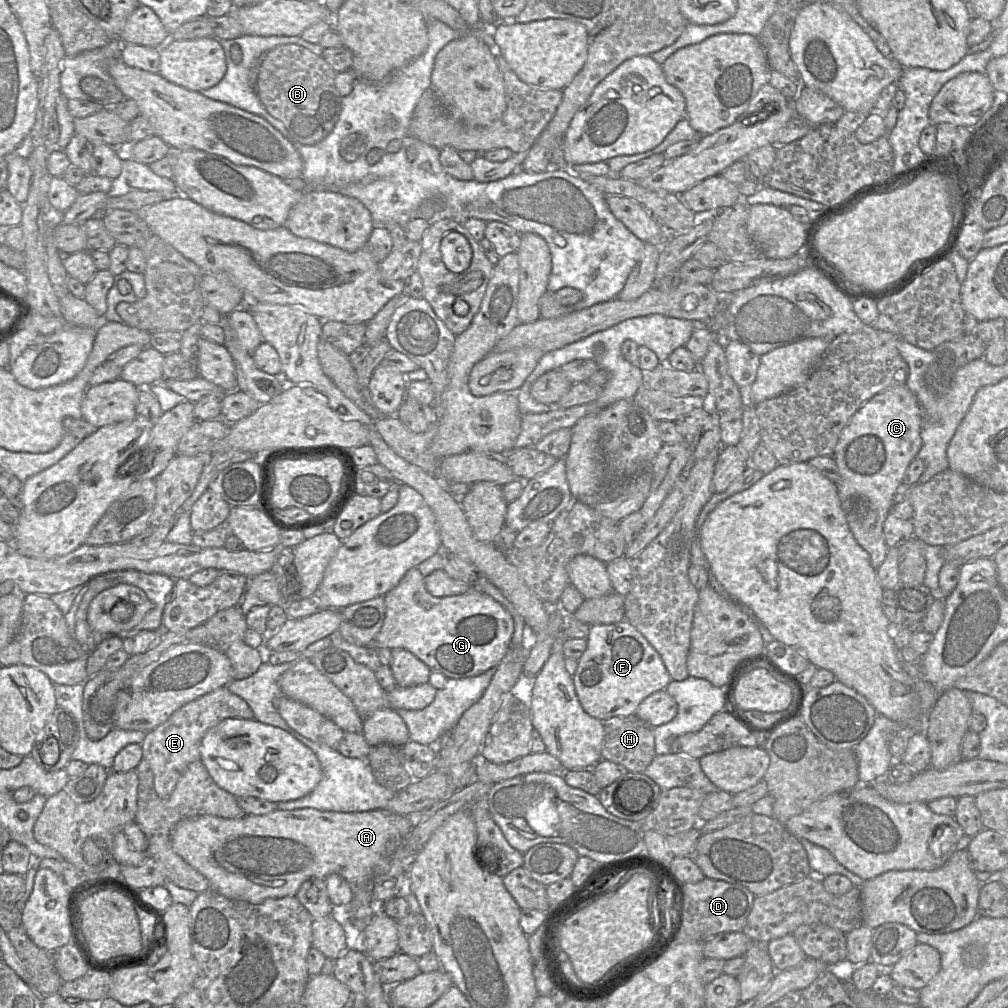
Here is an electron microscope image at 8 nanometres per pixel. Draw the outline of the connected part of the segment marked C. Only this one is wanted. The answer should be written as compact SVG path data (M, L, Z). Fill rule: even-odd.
M906 384L887 388L882 392L876 394L872 398L870 398L868 401L866 401L860 407L860 409L851 417L851 419L848 421L846 426L841 431L838 443L834 450L833 458L837 463L840 474L840 480L835 484L837 487L841 507L843 509L843 512L845 513L850 531L852 532L858 544L869 554L871 565L876 570L884 562L888 552L888 546L886 544L884 535L884 522L887 518L887 515L890 513L890 508L892 506L892 501L895 494L899 492L901 489L903 489L903 479L907 468L909 467L911 462L917 457L917 454L922 447L921 430L923 420L924 420L923 411L922 408L920 407L918 399L913 394L913 392L907 387Z

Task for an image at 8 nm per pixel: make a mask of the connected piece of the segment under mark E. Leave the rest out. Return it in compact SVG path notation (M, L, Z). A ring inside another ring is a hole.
M228 687L218 688L207 693L179 708L164 723L149 731L141 743L142 759L149 763L154 774L154 788L158 796L162 799L168 798L173 792L180 777L187 767L200 760L200 746L206 732L216 726L224 719L243 718L253 719L254 714L247 702L241 697L231 693Z

